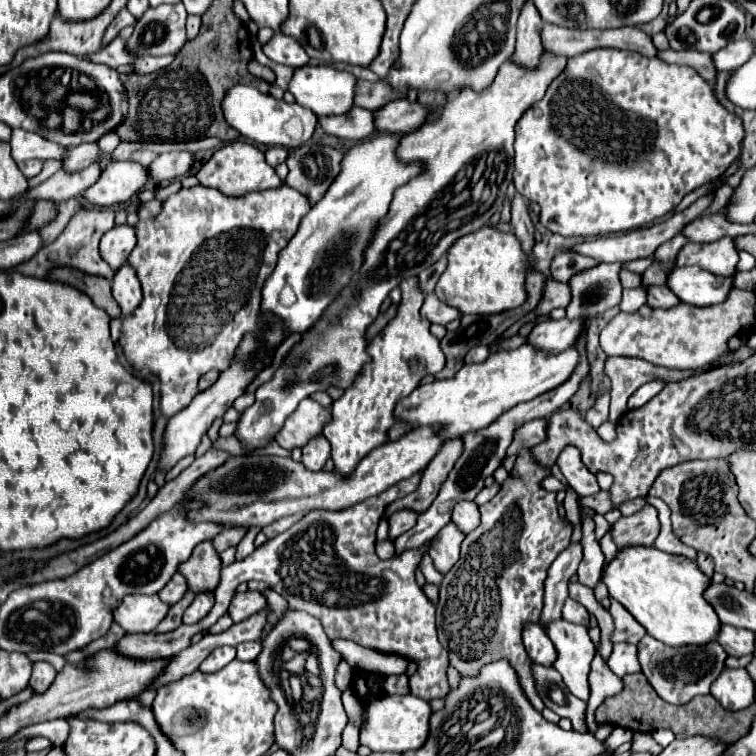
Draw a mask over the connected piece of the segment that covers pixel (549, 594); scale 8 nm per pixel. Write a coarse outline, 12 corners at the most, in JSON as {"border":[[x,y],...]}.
{"border":[[570,542],[546,578],[540,624],[562,618],[568,580],[582,560],[582,542]]}

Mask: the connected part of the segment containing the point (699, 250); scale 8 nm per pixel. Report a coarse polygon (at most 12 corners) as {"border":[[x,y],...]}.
{"border":[[732,238],[688,242],[676,266],[700,266],[734,278],[738,250]]}

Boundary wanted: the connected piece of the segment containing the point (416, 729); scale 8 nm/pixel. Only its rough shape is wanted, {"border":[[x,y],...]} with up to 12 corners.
{"border":[[384,696],[360,732],[372,752],[424,746],[432,708],[422,698]]}

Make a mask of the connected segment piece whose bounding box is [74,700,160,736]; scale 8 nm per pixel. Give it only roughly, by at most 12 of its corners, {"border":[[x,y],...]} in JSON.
{"border":[[122,700],[108,708],[88,708],[74,714],[98,722],[140,722],[156,730],[152,710],[138,700]]}

